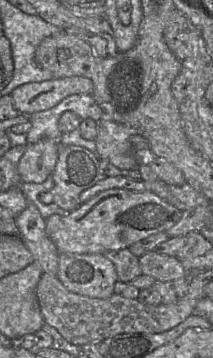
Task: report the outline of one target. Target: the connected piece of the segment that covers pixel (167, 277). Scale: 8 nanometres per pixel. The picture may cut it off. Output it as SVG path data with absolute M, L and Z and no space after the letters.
M156 250L139 257L143 275L152 276L157 282L166 282L186 278L187 272L181 260L176 256L162 255Z

